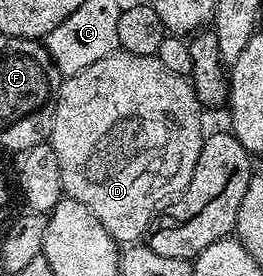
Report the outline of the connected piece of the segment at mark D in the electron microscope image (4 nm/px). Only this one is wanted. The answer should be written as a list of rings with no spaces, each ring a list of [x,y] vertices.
[[[116,51],[105,59],[97,59],[97,63],[85,67],[85,71],[77,71],[77,75],[63,77],[59,82],[59,93],[55,97],[55,114],[51,124],[49,144],[53,147],[53,151],[57,151],[57,163],[61,163],[61,183],[64,194],[77,199],[77,203],[85,203],[85,207],[89,207],[89,211],[97,215],[101,227],[105,227],[107,234],[117,243],[138,242],[146,234],[147,228],[151,226],[151,221],[160,208],[183,193],[185,187],[189,187],[189,179],[193,179],[193,171],[197,167],[197,159],[201,155],[205,136],[202,112],[204,113],[204,110],[199,104],[190,80],[177,75],[174,71],[169,71],[169,67],[161,63],[158,55],[146,57]]]

